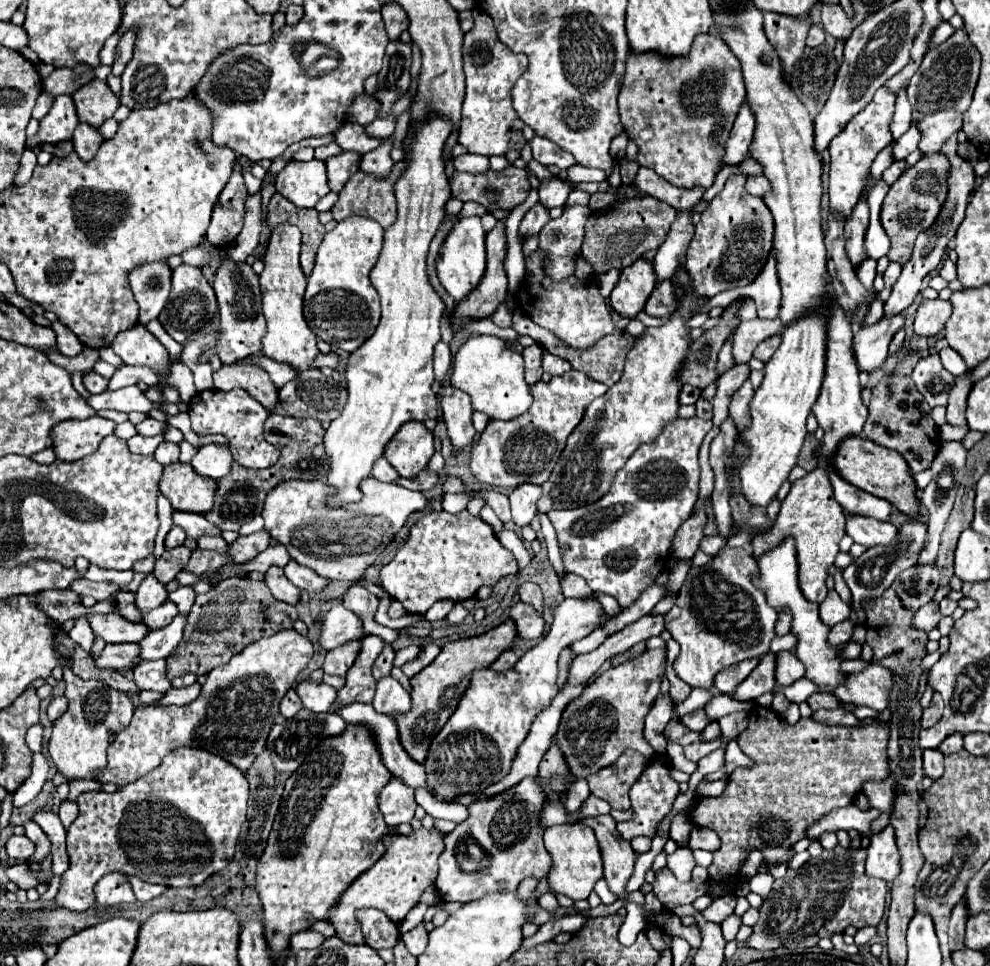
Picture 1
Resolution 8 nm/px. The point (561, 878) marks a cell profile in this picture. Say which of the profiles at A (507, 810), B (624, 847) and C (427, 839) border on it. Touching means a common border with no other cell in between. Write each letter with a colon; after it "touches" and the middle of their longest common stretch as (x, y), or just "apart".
A: touches (545, 847)
B: touches (598, 846)
C: apart

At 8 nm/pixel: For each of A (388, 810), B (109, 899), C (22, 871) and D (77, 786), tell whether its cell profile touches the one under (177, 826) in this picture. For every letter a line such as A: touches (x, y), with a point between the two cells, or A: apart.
A: apart
B: touches (100, 878)
C: apart
D: touches (86, 792)

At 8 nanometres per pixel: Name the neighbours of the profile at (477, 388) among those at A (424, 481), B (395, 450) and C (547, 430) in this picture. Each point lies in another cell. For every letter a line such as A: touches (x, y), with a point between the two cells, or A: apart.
A: apart
B: apart
C: touches (521, 413)

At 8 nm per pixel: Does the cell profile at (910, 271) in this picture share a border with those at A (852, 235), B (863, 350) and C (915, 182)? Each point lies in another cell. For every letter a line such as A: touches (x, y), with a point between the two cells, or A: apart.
A: apart
B: touches (891, 316)
C: touches (935, 219)

